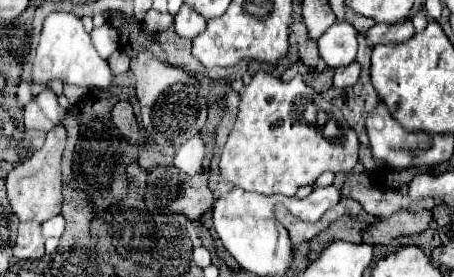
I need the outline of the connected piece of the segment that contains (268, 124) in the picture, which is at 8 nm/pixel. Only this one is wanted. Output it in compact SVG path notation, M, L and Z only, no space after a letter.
M256 72L250 80L250 84L244 86L240 92L240 106L238 116L234 122L234 128L230 132L230 138L222 150L220 160L220 176L236 186L242 186L244 190L258 192L264 196L294 196L300 186L316 182L316 178L330 170L334 174L338 172L352 172L352 168L358 162L358 136L344 120L342 112L326 102L316 90L312 90L308 84L304 84L302 76L292 78L290 82L282 82L280 78L268 74L268 72Z

